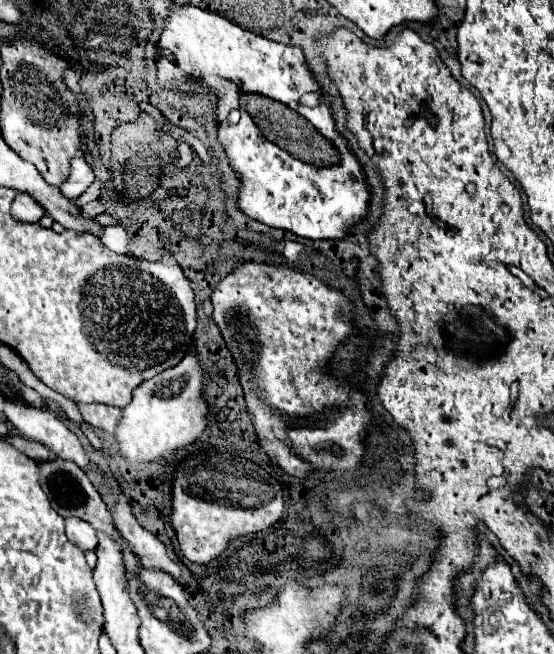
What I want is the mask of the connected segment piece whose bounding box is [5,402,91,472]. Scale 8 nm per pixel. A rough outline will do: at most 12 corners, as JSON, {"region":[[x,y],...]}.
{"region":[[5,402],[21,436],[89,472],[79,438],[55,412]]}

